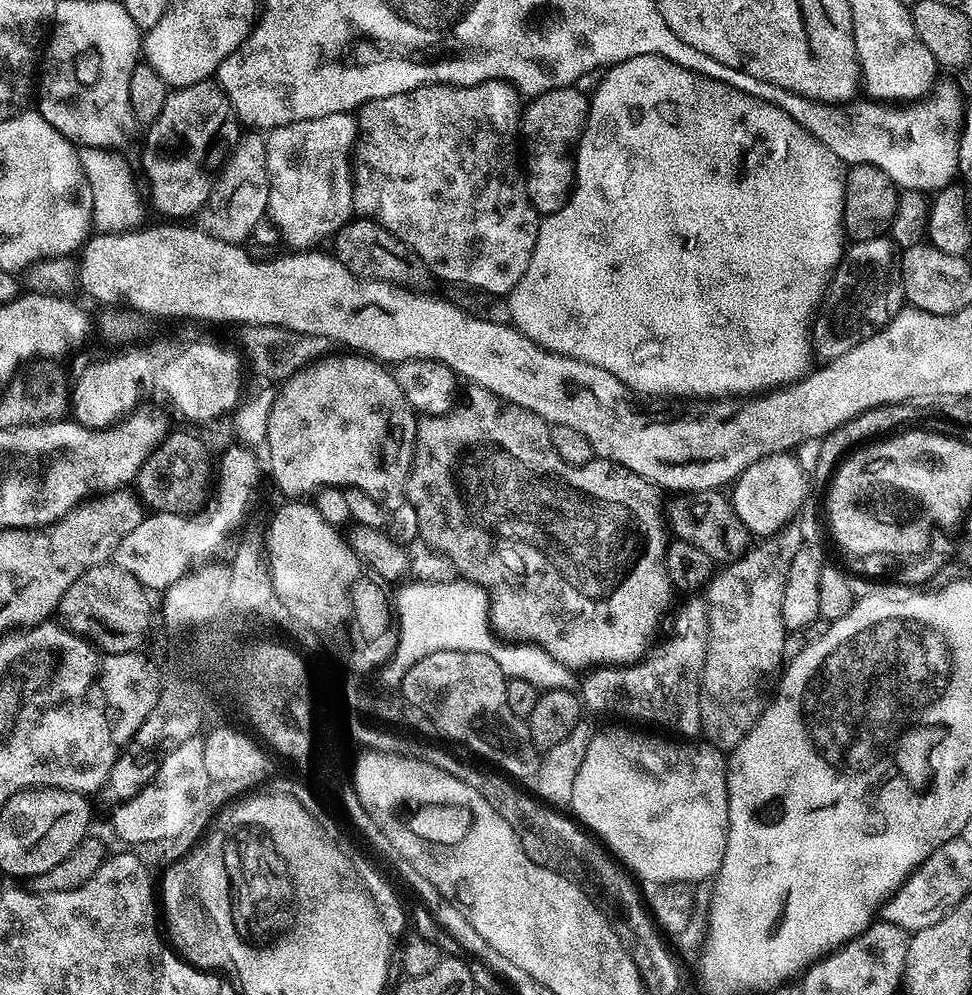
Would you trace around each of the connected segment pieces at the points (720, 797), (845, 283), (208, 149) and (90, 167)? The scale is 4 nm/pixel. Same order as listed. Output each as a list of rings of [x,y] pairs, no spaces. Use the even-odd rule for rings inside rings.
[[[635,727],[608,728],[596,737],[589,739],[584,745],[584,757],[580,760],[576,771],[576,778],[572,782],[572,808],[581,820],[583,827],[589,833],[595,834],[610,849],[611,855],[631,870],[641,881],[648,884],[691,884],[696,880],[711,881],[716,871],[722,866],[722,858],[726,854],[726,840],[728,838],[728,766],[726,756],[721,749],[711,742],[700,738],[688,738],[681,742],[679,739],[667,740],[667,735],[651,736],[648,732],[635,732]]]
[[[883,235],[849,243],[840,265],[828,281],[828,290],[818,309],[818,319],[812,332],[815,349],[826,358],[846,354],[858,346],[858,342],[870,338],[878,329],[885,328],[905,304],[896,241]]]
[[[215,79],[203,80],[194,86],[171,89],[166,98],[166,106],[162,106],[162,114],[147,129],[148,137],[142,145],[142,172],[148,175],[152,186],[152,204],[164,218],[195,217],[206,203],[212,189],[214,173],[228,159],[228,153],[236,146],[242,135],[242,125],[236,118],[236,111],[228,101],[228,95],[220,89]]]
[[[79,147],[77,152],[87,181],[90,182],[93,227],[99,233],[125,232],[138,228],[143,223],[144,210],[136,190],[136,172],[127,157],[121,151],[110,148]]]

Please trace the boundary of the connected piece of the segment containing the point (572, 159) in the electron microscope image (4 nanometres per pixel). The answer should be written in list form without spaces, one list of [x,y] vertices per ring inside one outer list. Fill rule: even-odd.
[[[555,88],[546,90],[541,96],[531,97],[529,106],[523,113],[519,135],[523,137],[522,148],[528,151],[526,156],[526,179],[528,182],[528,197],[530,202],[536,207],[541,217],[554,214],[566,206],[569,196],[572,195],[574,181],[576,179],[576,157],[574,149],[580,143],[580,135],[584,133],[584,123],[588,120],[588,106],[590,100],[579,88]]]

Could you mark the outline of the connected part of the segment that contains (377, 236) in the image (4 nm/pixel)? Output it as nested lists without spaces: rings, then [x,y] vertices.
[[[353,218],[338,229],[334,237],[336,259],[346,266],[355,276],[362,280],[381,280],[387,284],[396,284],[399,288],[409,290],[424,290],[430,280],[428,265],[414,254],[398,238],[394,238],[388,231],[376,223],[375,220]]]

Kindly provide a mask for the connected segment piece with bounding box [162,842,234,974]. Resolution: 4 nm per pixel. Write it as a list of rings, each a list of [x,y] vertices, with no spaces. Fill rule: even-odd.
[[[200,842],[164,872],[164,908],[162,904],[162,920],[168,923],[166,936],[171,947],[189,964],[201,970],[220,970],[225,968],[228,974],[234,973],[232,952],[228,952],[228,944],[224,944],[224,932],[220,932],[220,924],[216,924],[216,916],[212,916],[212,908],[204,904],[204,896],[200,896],[200,864],[204,864],[204,843]]]

